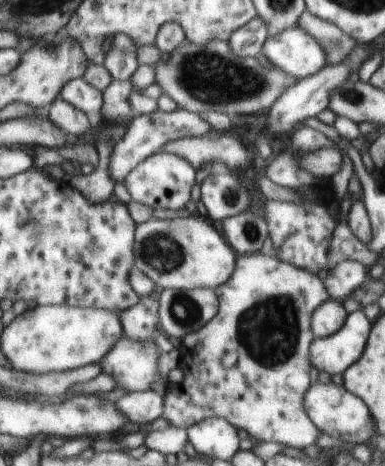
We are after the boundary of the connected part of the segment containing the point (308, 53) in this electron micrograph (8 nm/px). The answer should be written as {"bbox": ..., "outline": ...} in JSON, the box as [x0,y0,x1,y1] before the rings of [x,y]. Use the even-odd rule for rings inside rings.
{"bbox":[260,27,328,79],"outline":[[[296,27],[282,30],[276,36],[267,36],[260,53],[271,65],[296,79],[319,71],[326,65],[328,57],[322,46],[314,42],[314,38],[306,36],[306,32]]]}

